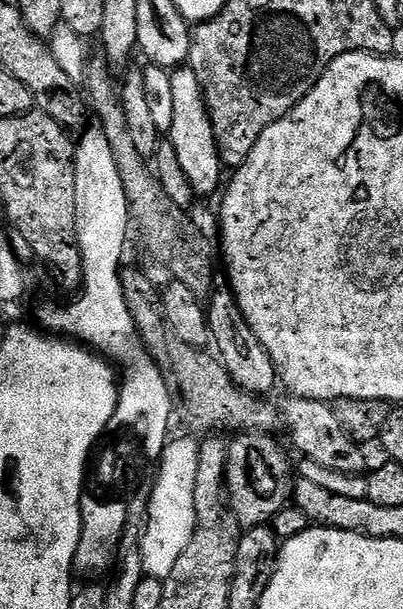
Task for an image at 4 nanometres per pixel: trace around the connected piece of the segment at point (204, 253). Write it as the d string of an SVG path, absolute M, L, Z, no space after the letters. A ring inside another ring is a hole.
M101 53L94 54L87 64L85 91L90 108L94 114L97 113L96 120L111 145L118 173L121 174L121 181L125 187L132 220L136 228L139 227L148 255L159 266L167 269L176 282L187 285L192 290L193 297L197 297L202 303L206 302L217 283L217 249L214 240L212 236L210 239L197 229L191 230L188 212L169 200L168 194L161 188L160 181L150 169L148 162L137 152L126 124L118 86L116 80L114 83L112 75L114 74L107 59Z

